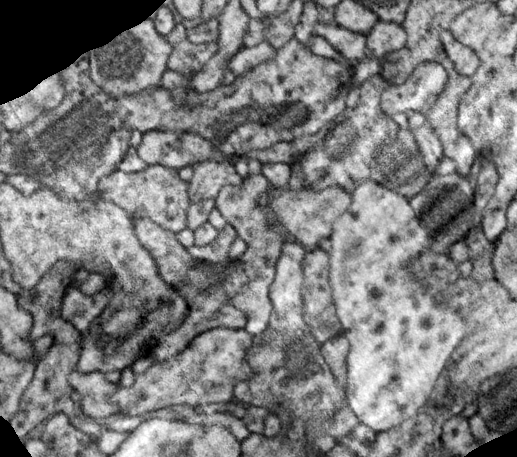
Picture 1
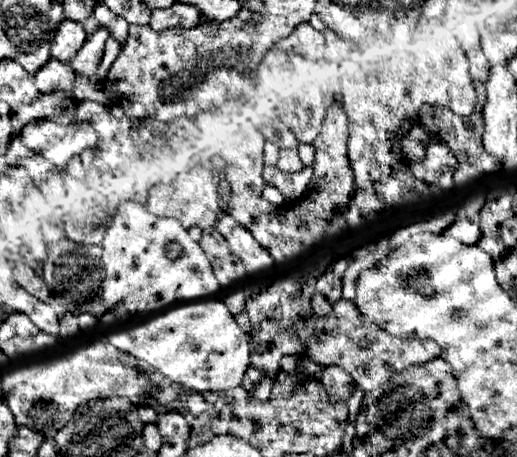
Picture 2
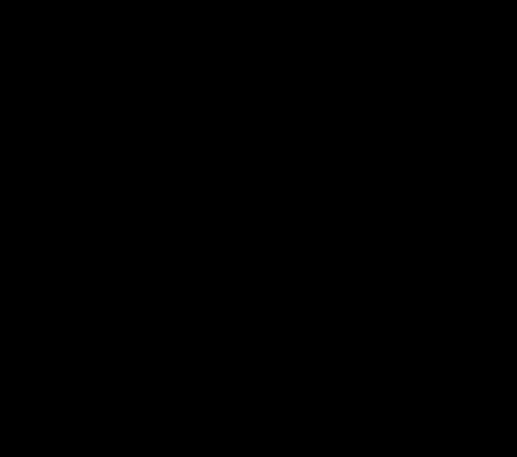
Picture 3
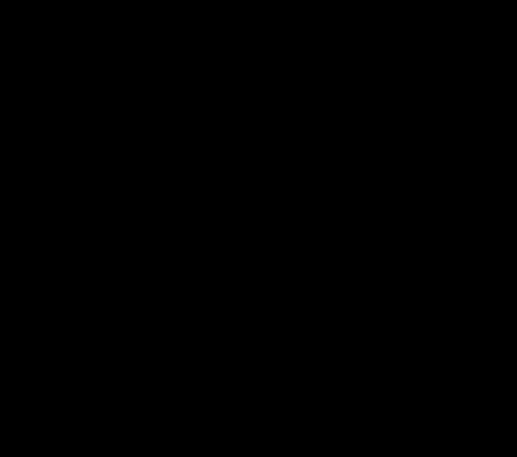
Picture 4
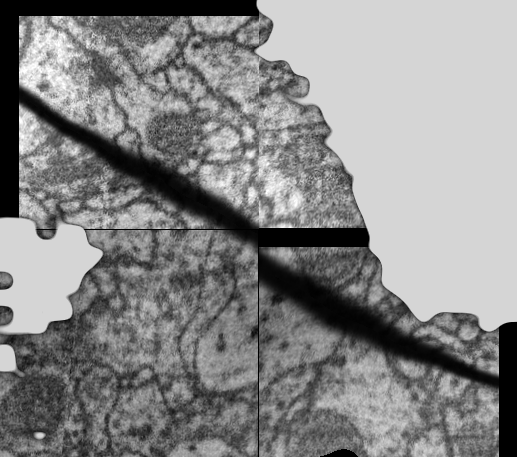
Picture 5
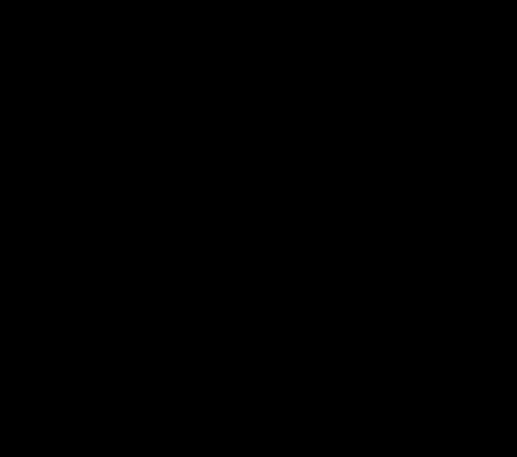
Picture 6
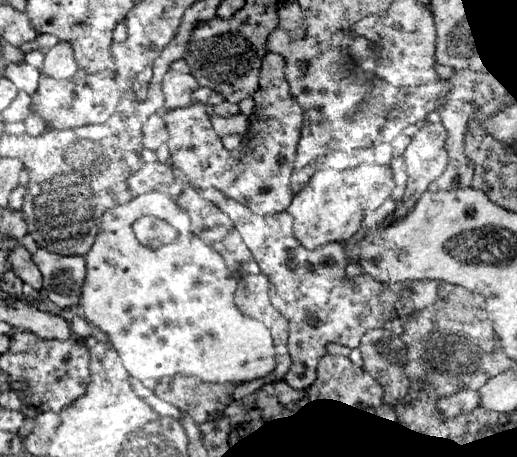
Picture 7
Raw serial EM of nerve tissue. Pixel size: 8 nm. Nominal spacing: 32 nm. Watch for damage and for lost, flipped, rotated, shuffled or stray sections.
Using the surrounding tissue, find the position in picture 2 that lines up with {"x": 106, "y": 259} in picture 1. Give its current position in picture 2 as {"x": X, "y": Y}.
{"x": 386, "y": 128}

